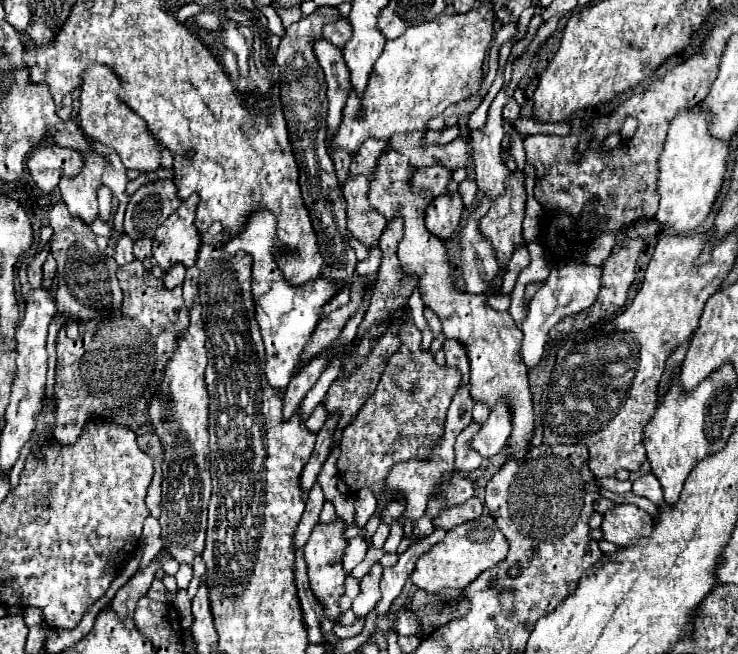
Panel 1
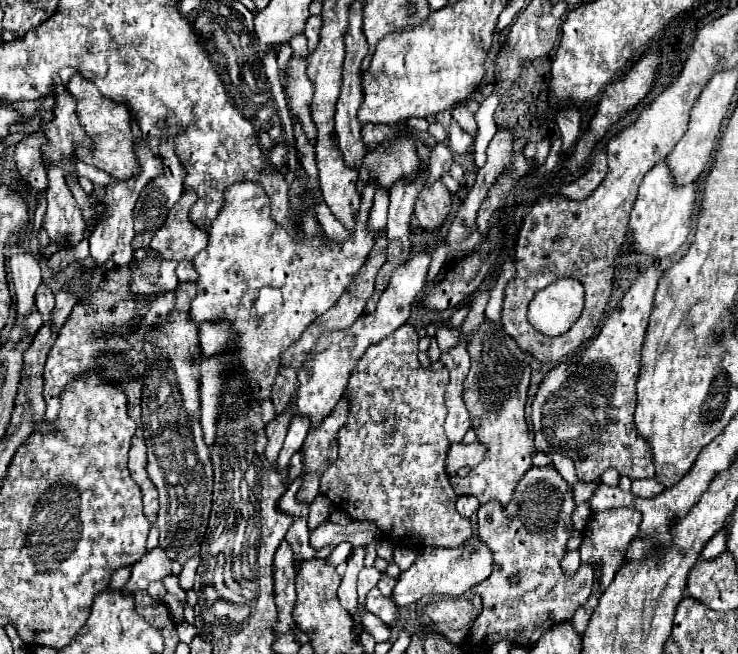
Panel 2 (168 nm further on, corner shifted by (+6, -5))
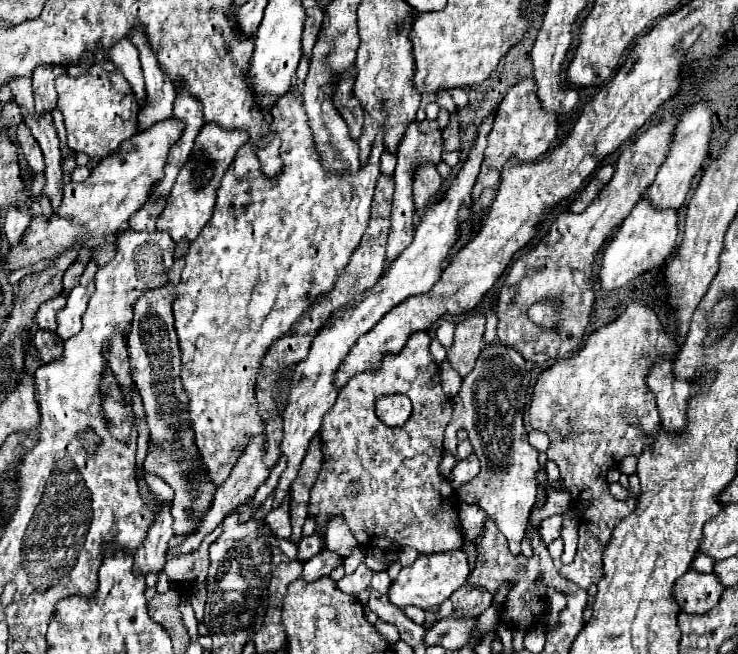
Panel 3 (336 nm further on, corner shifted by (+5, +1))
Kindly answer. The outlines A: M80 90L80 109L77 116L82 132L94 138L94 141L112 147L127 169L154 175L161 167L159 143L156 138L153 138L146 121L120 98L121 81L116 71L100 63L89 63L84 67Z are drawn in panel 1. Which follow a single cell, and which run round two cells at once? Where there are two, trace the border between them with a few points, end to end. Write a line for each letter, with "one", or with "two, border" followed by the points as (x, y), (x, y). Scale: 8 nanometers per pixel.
A: one

